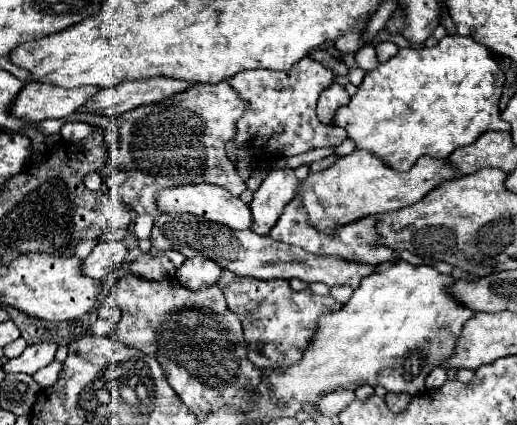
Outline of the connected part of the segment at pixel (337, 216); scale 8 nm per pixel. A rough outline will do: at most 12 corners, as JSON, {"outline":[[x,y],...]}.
{"outline":[[366,149],[298,195],[324,233],[418,203],[458,175],[448,159],[390,169]]}

